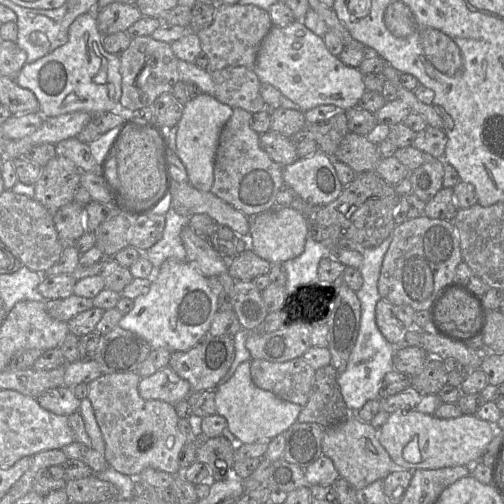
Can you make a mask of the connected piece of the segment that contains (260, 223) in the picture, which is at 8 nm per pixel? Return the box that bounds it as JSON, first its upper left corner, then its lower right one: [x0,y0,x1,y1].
[249,207,308,264]

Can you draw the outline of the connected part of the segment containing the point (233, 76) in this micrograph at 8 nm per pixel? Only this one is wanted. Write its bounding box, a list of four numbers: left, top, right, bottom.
[212,67,267,114]

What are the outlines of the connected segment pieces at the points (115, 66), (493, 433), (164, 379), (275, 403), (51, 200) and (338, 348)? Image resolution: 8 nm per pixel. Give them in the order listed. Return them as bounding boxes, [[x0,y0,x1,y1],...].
[[15,2,121,117],[378,409,497,471],[138,367,192,405],[215,361,303,444],[34,155,81,212],[319,280,361,375]]

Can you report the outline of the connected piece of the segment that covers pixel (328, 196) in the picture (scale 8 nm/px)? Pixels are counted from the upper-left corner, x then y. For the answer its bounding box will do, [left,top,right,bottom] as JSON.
[282,151,343,206]

